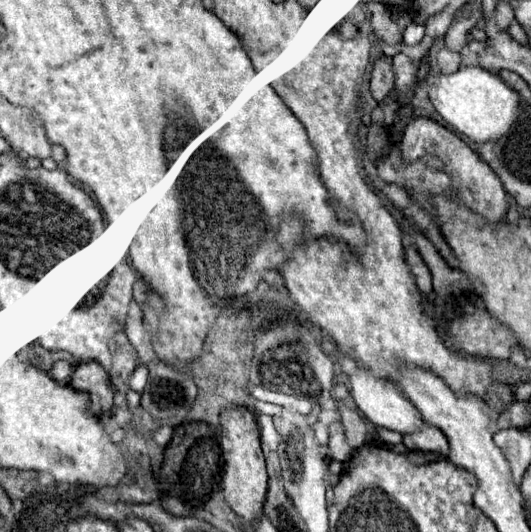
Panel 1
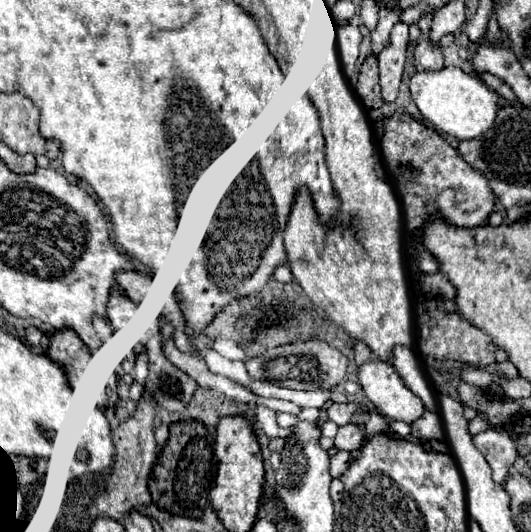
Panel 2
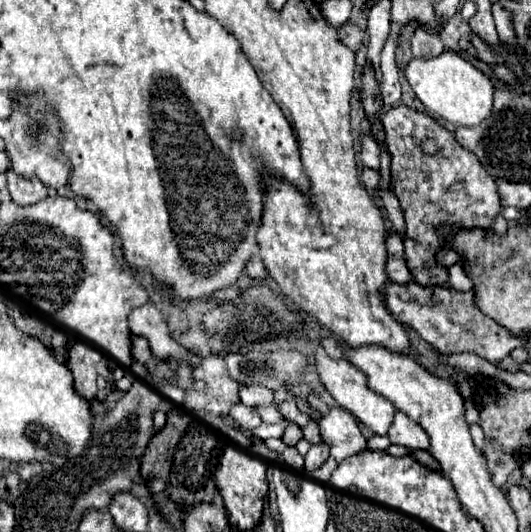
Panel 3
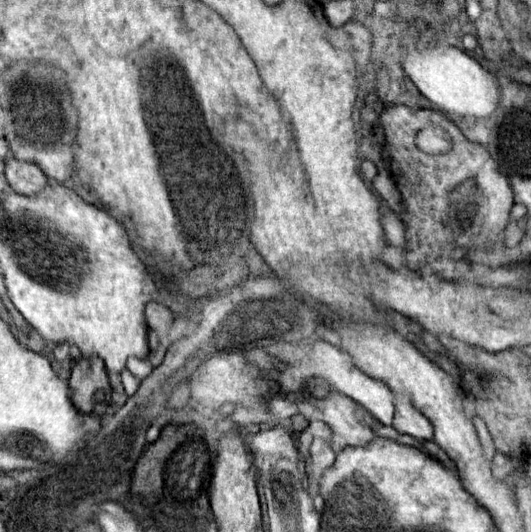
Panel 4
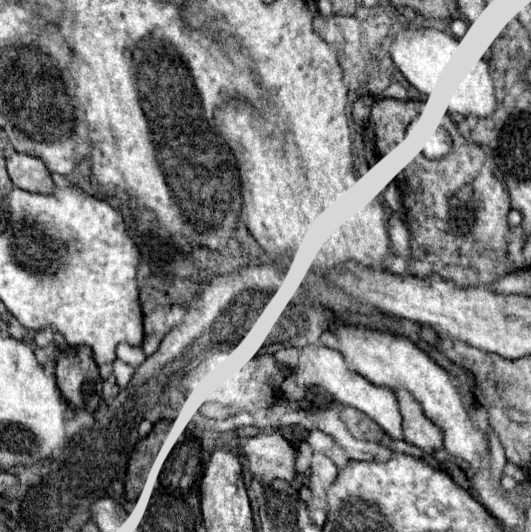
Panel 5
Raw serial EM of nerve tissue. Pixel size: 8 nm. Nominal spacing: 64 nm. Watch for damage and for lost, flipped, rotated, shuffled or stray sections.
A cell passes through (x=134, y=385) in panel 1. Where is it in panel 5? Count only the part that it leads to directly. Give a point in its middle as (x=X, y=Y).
(x=132, y=356)

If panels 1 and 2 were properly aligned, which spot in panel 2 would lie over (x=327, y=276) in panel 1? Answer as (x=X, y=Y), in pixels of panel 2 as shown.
(x=338, y=272)

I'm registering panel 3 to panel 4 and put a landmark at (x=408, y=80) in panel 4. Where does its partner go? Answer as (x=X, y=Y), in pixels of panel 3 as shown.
(x=404, y=82)

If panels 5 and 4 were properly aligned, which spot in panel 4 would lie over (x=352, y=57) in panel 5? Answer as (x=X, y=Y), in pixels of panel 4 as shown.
(x=362, y=65)

